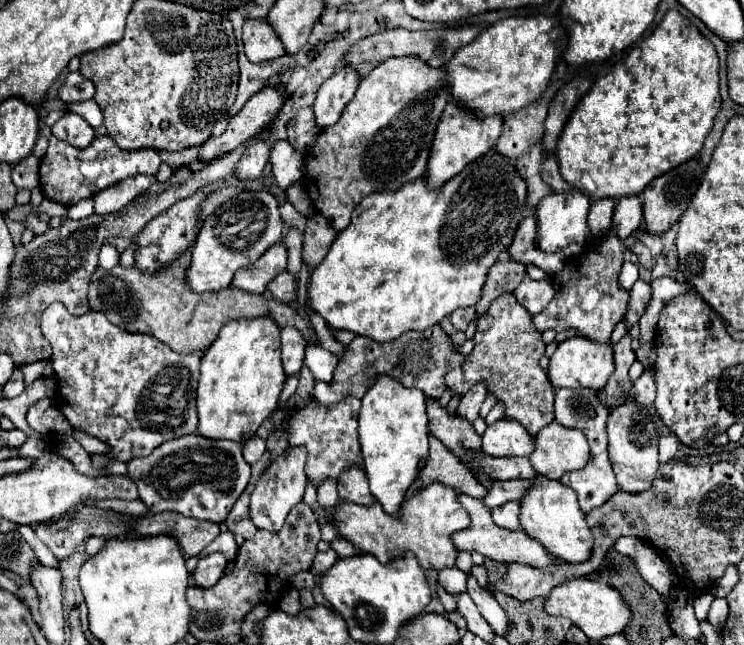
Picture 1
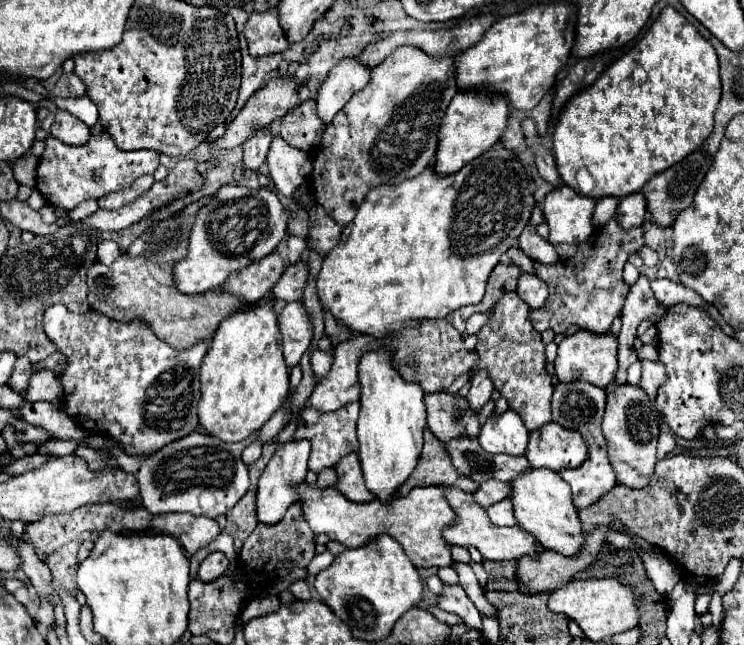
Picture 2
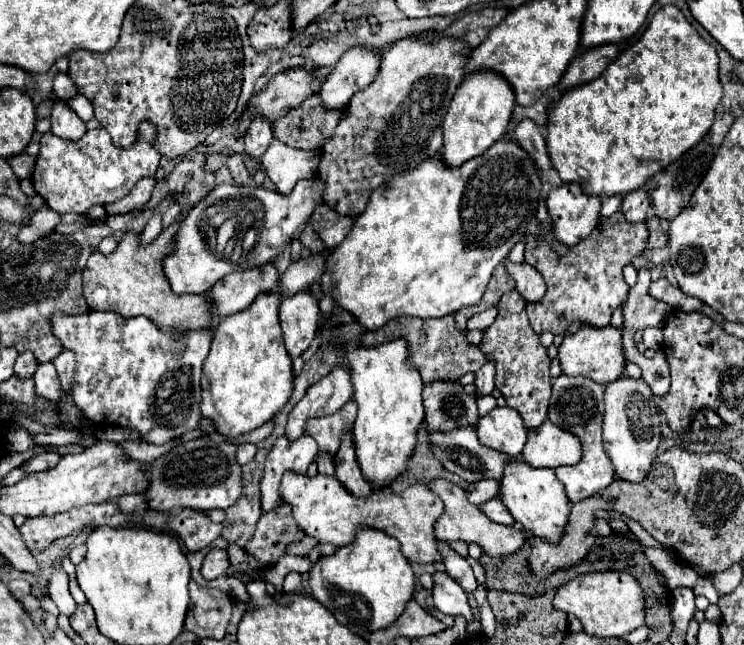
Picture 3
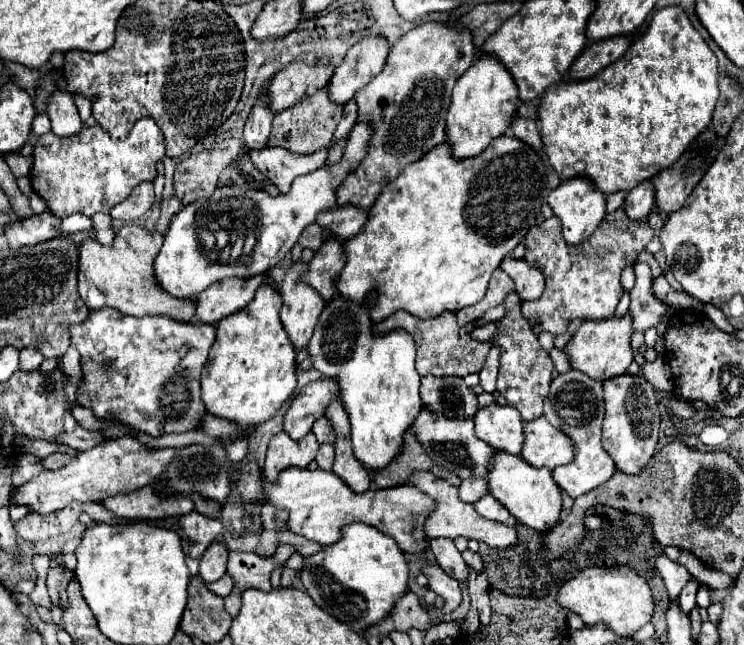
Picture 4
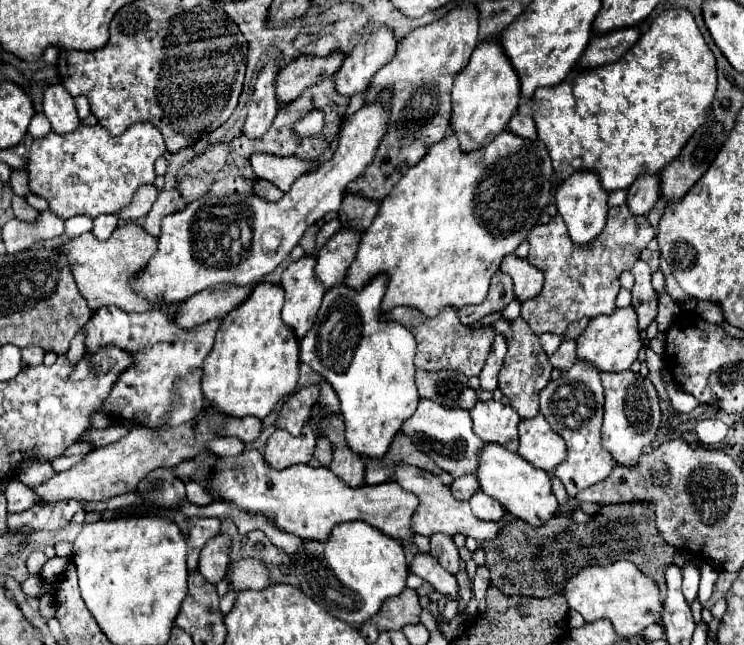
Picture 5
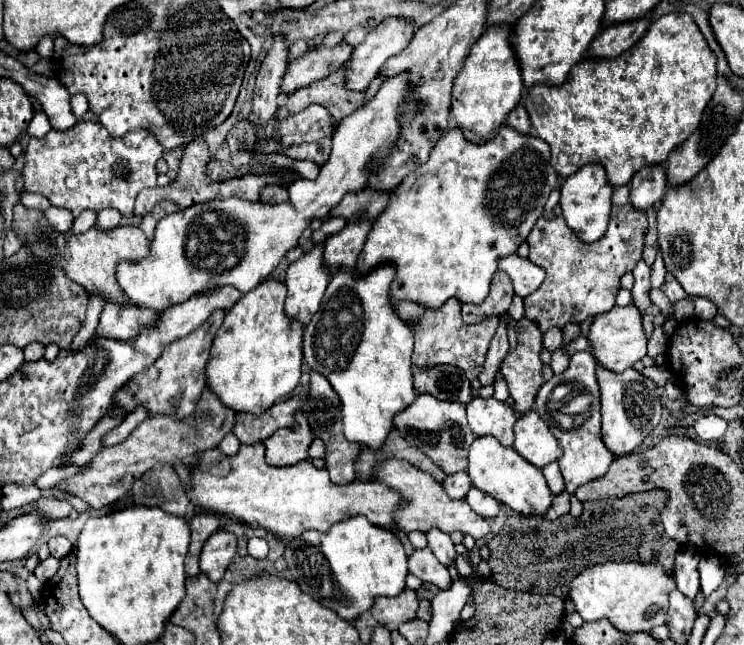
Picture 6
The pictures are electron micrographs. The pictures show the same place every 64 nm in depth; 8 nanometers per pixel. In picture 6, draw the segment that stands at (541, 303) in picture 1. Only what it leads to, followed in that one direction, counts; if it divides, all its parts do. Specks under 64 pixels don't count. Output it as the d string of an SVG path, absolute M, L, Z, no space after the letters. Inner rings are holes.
M510 254L510 256L502 258L500 264L498 264L498 268L504 270L512 278L514 290L522 298L526 298L536 288L540 288L540 284L546 278L544 268L532 264L528 258L520 258L518 254Z

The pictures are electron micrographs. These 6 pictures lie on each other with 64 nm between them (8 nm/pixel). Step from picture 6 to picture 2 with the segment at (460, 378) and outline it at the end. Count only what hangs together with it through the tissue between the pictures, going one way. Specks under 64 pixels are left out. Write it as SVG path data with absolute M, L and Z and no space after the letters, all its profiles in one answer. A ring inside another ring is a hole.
M442 390L440 394L426 394L424 398L428 410L428 428L440 442L448 442L450 438L462 434L470 438L478 436L478 416L468 406L464 396L448 394Z

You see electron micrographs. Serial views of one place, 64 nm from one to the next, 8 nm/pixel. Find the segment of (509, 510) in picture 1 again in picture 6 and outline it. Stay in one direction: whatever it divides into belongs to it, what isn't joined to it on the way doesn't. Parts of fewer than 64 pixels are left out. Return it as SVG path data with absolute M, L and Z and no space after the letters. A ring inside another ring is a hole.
M470 488L464 500L470 504L470 508L472 508L476 514L480 514L480 516L484 516L484 518L496 516L496 514L498 514L498 508L500 508L500 504L498 504L490 494L484 494L484 492L478 490L478 488Z

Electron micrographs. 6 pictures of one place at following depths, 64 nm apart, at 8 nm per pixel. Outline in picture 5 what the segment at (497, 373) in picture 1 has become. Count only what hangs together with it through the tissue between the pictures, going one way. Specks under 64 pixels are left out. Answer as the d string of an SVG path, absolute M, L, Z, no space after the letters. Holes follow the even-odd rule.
M516 318L512 324L512 336L508 338L508 352L500 370L500 390L504 396L510 398L512 408L520 414L520 418L532 418L538 414L538 392L548 384L552 366L548 362L546 352L540 346L540 338L532 334L532 328L522 320Z

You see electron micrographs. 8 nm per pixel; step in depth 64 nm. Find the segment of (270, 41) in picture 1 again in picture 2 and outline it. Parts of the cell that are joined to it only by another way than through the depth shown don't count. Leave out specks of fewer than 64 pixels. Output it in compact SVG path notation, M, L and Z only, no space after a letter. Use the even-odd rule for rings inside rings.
M278 8L266 12L252 12L244 28L248 48L252 56L266 56L284 52L288 48L288 38L280 26Z

